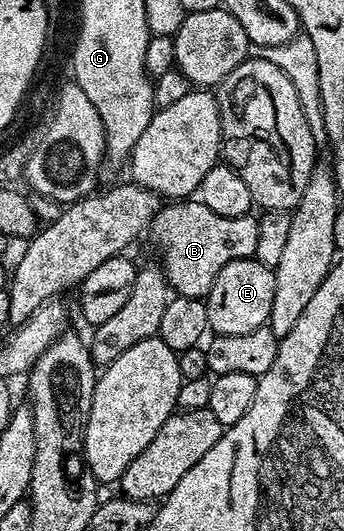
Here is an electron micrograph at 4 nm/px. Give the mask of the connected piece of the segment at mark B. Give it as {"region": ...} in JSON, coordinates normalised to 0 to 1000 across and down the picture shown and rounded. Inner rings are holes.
{"region":[[[532,373],[517,380],[485,380],[465,390],[451,409],[439,414],[433,444],[451,450],[462,475],[474,480],[468,510],[485,524],[488,535],[523,557],[599,559],[610,550],[631,516],[666,493],[680,490],[724,490],[738,484],[747,471],[747,426],[750,412],[721,403],[701,411],[642,411],[642,403],[608,395],[608,388],[587,384],[576,373]]]}

